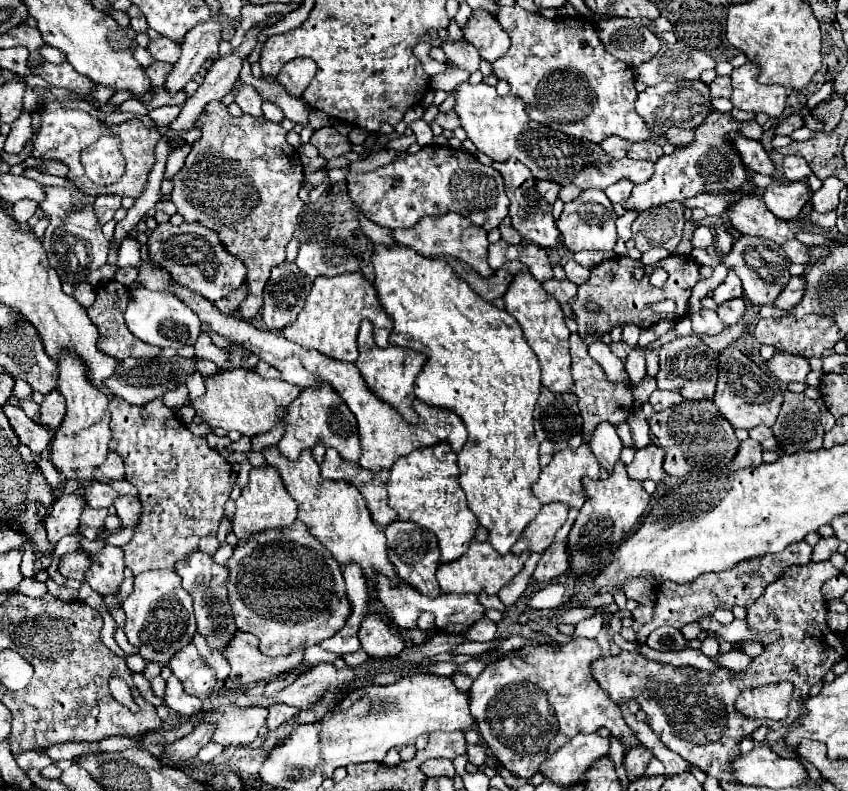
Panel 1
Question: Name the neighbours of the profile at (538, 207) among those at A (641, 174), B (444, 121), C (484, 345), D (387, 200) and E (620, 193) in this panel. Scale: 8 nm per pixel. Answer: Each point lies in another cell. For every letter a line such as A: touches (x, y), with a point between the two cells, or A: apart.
A: touches (521, 164)
B: apart
C: apart
D: touches (504, 187)
E: apart

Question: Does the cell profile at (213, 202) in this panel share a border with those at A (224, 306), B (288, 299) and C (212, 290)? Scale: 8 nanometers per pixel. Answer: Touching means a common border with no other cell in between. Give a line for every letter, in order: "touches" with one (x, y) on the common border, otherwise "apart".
A: touches (244, 297)
B: touches (266, 284)
C: touches (221, 244)

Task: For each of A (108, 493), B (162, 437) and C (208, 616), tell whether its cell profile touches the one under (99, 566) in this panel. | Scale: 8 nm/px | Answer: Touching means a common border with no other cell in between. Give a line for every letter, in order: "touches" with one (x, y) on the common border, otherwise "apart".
A: apart
B: touches (123, 557)
C: apart

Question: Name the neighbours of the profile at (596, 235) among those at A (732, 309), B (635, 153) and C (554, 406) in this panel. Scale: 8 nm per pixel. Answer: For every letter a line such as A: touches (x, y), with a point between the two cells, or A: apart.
A: apart
B: apart
C: apart

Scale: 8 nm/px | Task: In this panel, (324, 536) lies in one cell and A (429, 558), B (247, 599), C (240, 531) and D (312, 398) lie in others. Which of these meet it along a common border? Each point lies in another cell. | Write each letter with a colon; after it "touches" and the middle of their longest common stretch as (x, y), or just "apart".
A: touches (387, 554)
B: touches (320, 541)
C: touches (285, 487)
D: touches (287, 457)

